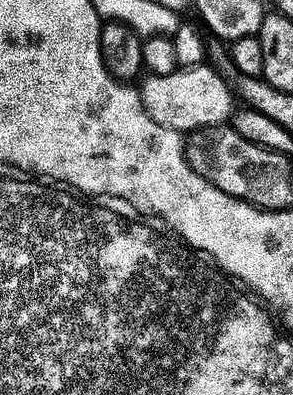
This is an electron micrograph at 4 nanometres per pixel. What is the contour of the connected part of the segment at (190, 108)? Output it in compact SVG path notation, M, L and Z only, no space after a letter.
M209 64L195 69L177 69L172 75L163 77L147 76L141 82L140 92L146 114L172 133L193 135L201 130L225 126L236 113L236 94L231 82Z

